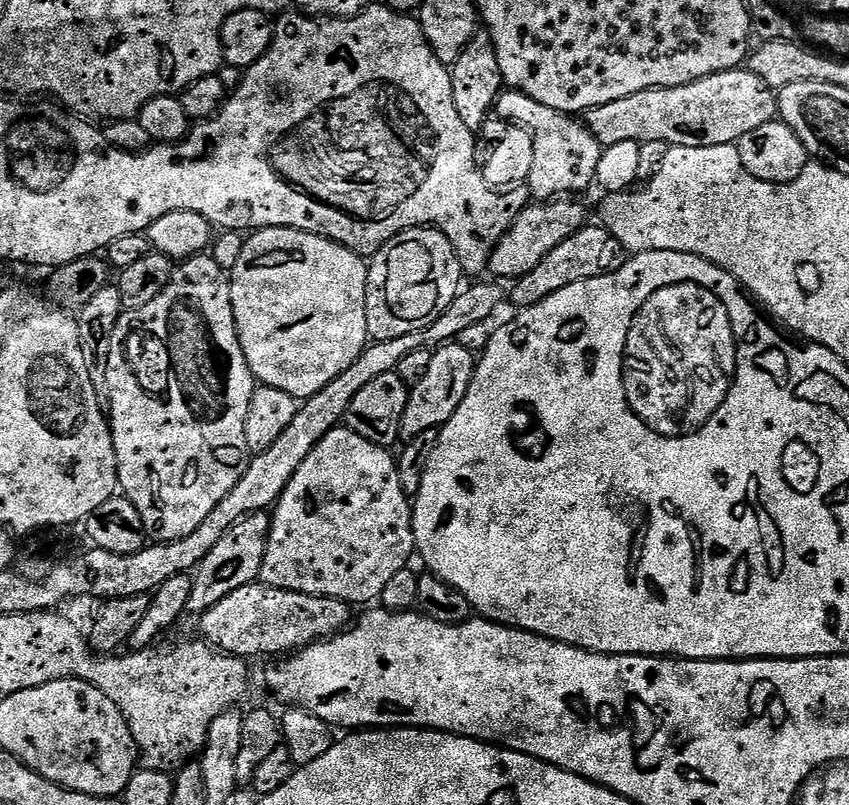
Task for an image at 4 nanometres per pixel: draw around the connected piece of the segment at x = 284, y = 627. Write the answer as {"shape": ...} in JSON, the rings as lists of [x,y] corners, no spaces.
{"shape":[[[263,582],[247,584],[234,594],[226,594],[218,606],[210,606],[199,617],[200,632],[205,641],[230,656],[272,656],[291,654],[321,638],[344,631],[350,623],[349,605],[343,600],[311,596],[294,590],[282,590]]]}

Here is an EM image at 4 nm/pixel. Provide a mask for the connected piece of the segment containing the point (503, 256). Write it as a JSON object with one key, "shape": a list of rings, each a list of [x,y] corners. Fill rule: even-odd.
{"shape":[[[555,198],[547,202],[532,202],[528,207],[523,208],[518,214],[518,218],[510,226],[510,230],[498,242],[498,246],[492,252],[488,260],[487,271],[493,277],[512,276],[519,278],[525,276],[554,246],[561,242],[566,242],[577,230],[585,227],[584,208],[576,198]]]}

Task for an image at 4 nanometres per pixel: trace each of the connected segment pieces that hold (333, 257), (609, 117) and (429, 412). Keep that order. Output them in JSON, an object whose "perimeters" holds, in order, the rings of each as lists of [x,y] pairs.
{"perimeters":[[[[262,228],[253,231],[244,241],[244,249],[238,264],[230,272],[232,281],[232,305],[234,306],[234,318],[236,329],[240,335],[240,345],[246,354],[246,362],[250,366],[253,377],[265,388],[277,388],[286,390],[298,401],[309,400],[322,386],[334,382],[342,370],[349,368],[357,358],[364,353],[364,349],[370,343],[368,335],[368,323],[366,322],[366,286],[368,285],[368,264],[357,253],[349,248],[327,240],[324,236],[315,236],[309,232],[299,232],[293,228]]],[[[746,66],[731,68],[718,74],[710,74],[706,78],[698,78],[694,82],[686,82],[686,86],[666,86],[642,90],[638,94],[630,94],[630,98],[618,98],[618,102],[606,102],[606,106],[594,106],[583,113],[582,119],[588,129],[598,138],[598,142],[607,146],[618,142],[640,141],[641,145],[664,144],[674,148],[709,148],[710,146],[726,146],[738,143],[750,130],[758,130],[758,126],[766,126],[778,116],[777,93],[758,78]]],[[[460,342],[444,344],[433,351],[430,360],[430,370],[426,370],[426,378],[422,378],[422,382],[411,385],[410,395],[406,402],[406,414],[402,414],[401,441],[413,440],[415,436],[431,428],[439,429],[456,413],[458,406],[462,406],[462,398],[466,398],[466,390],[470,390],[470,382],[476,373],[477,363],[477,357],[475,355],[472,357],[471,350],[463,348]]]]}

